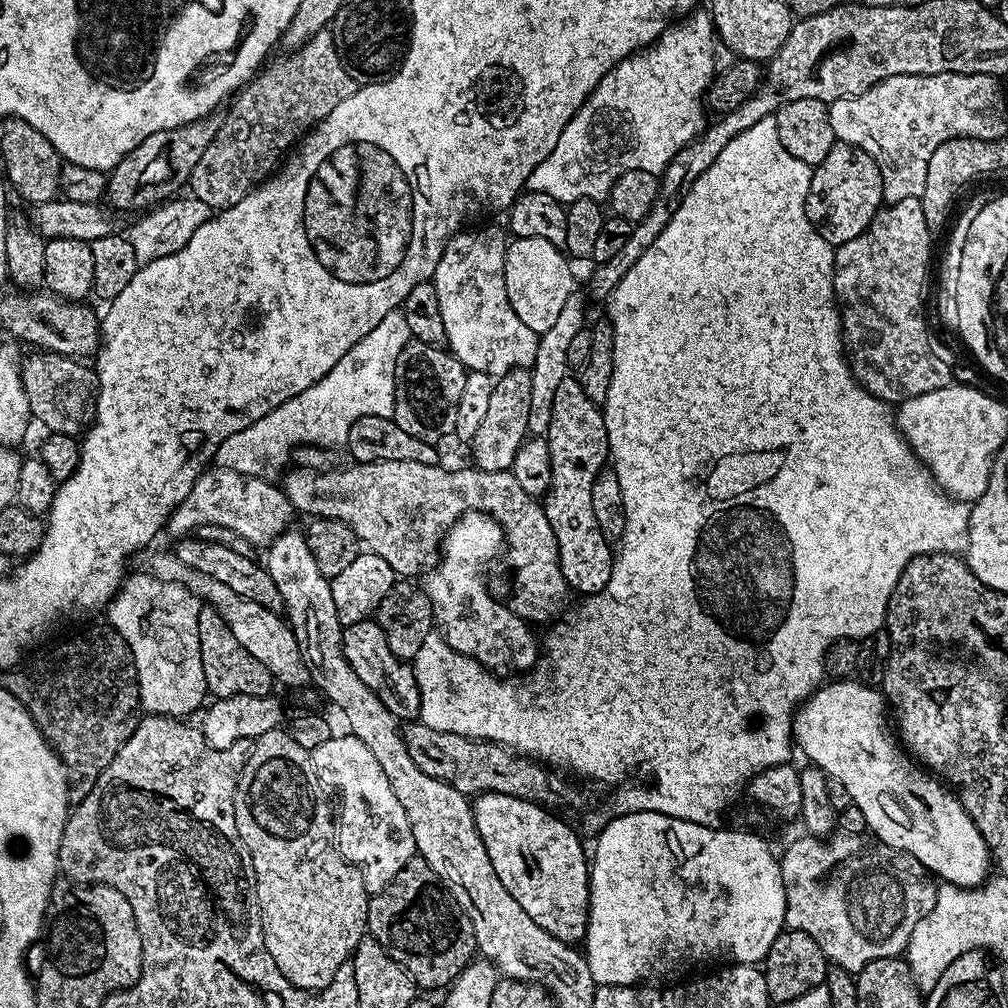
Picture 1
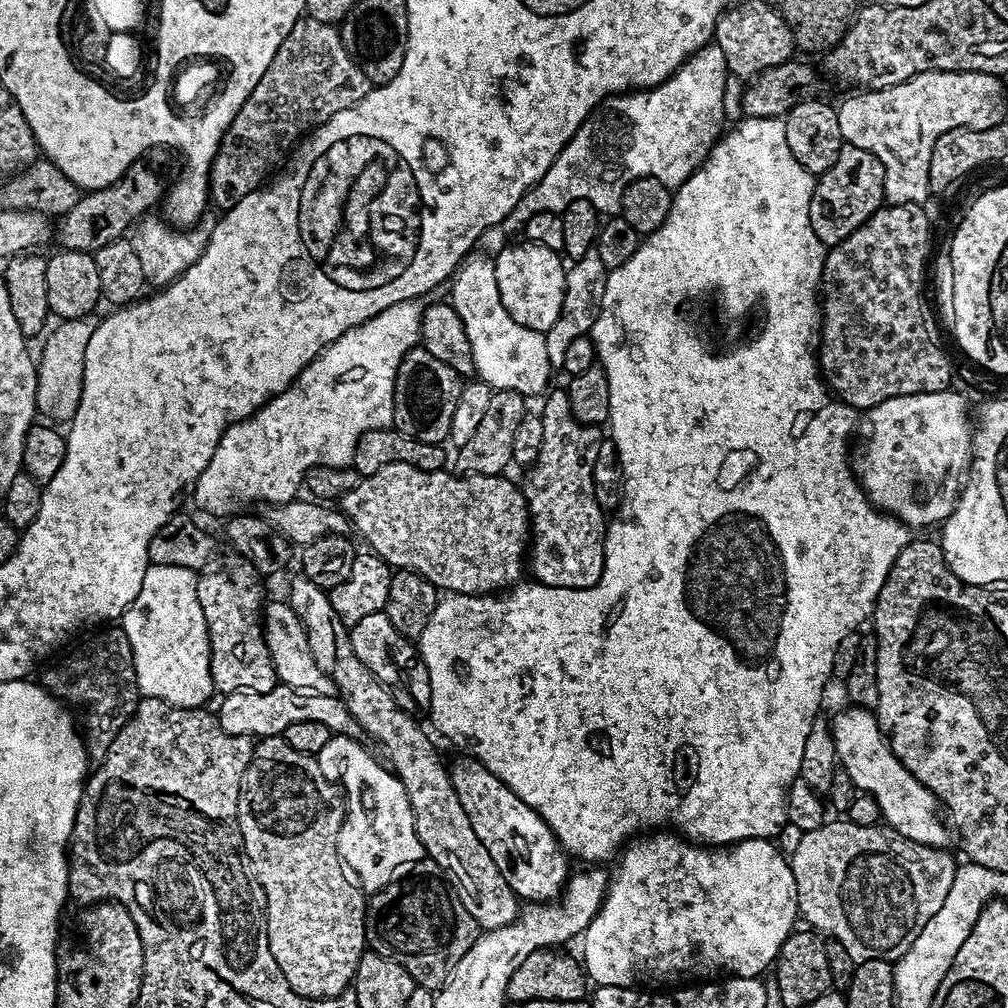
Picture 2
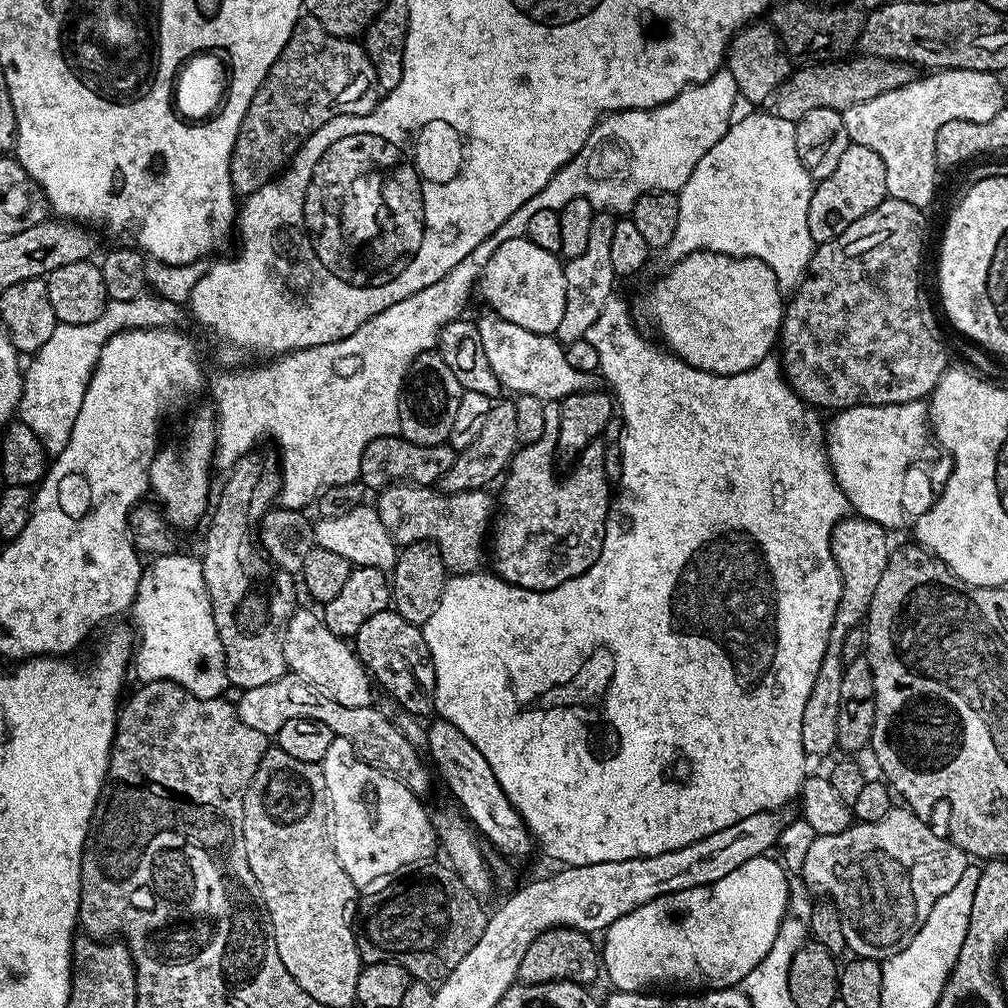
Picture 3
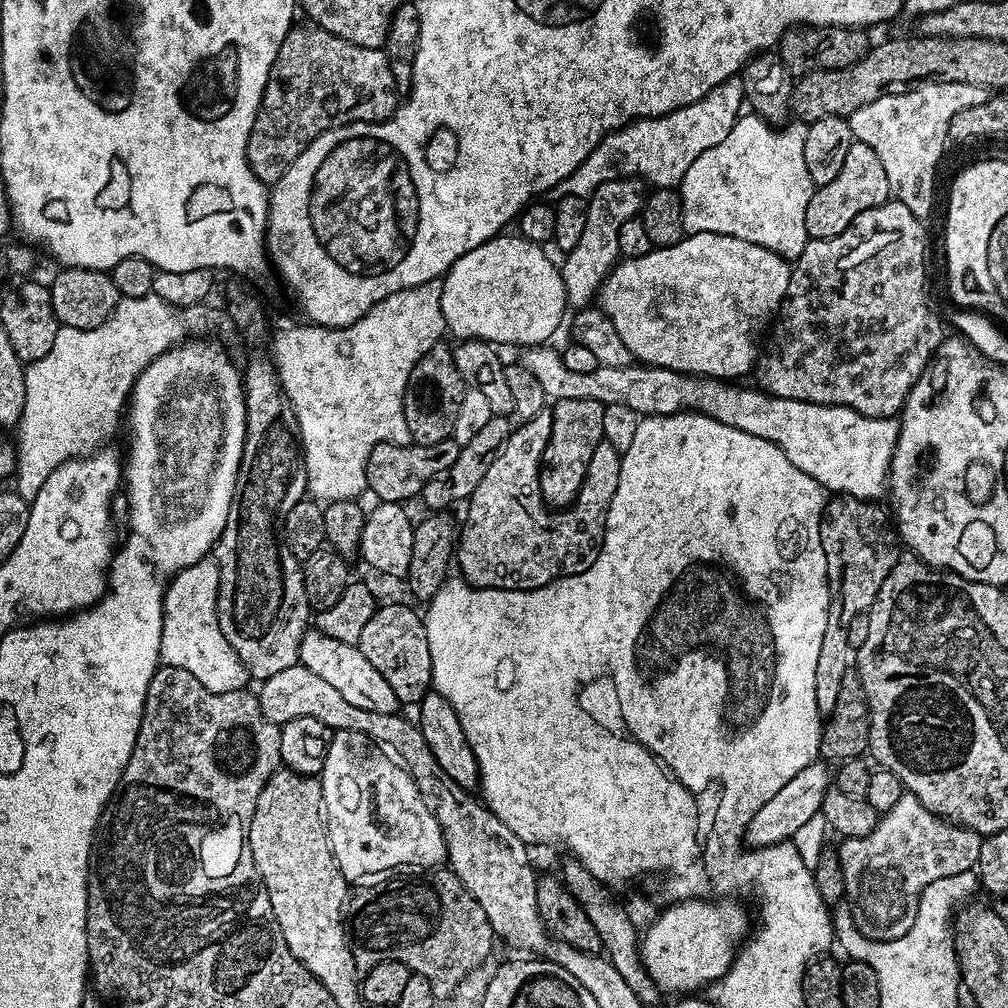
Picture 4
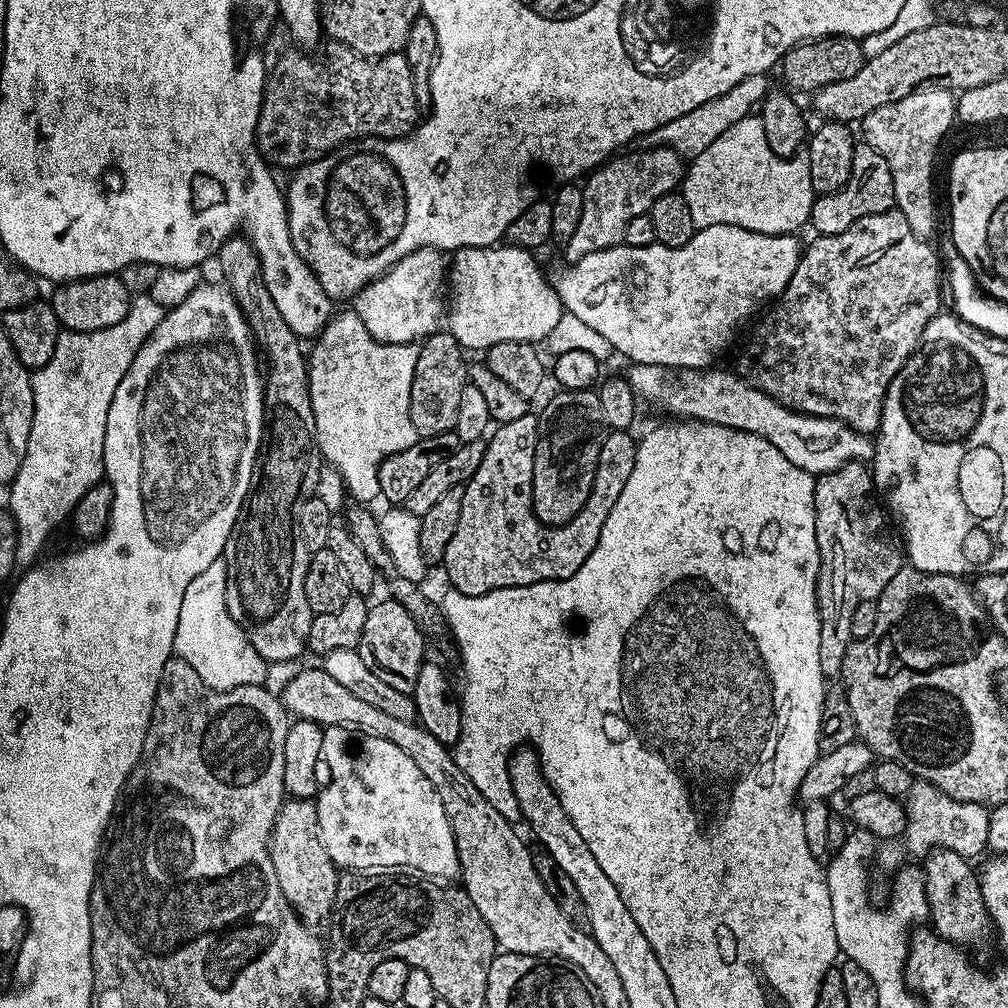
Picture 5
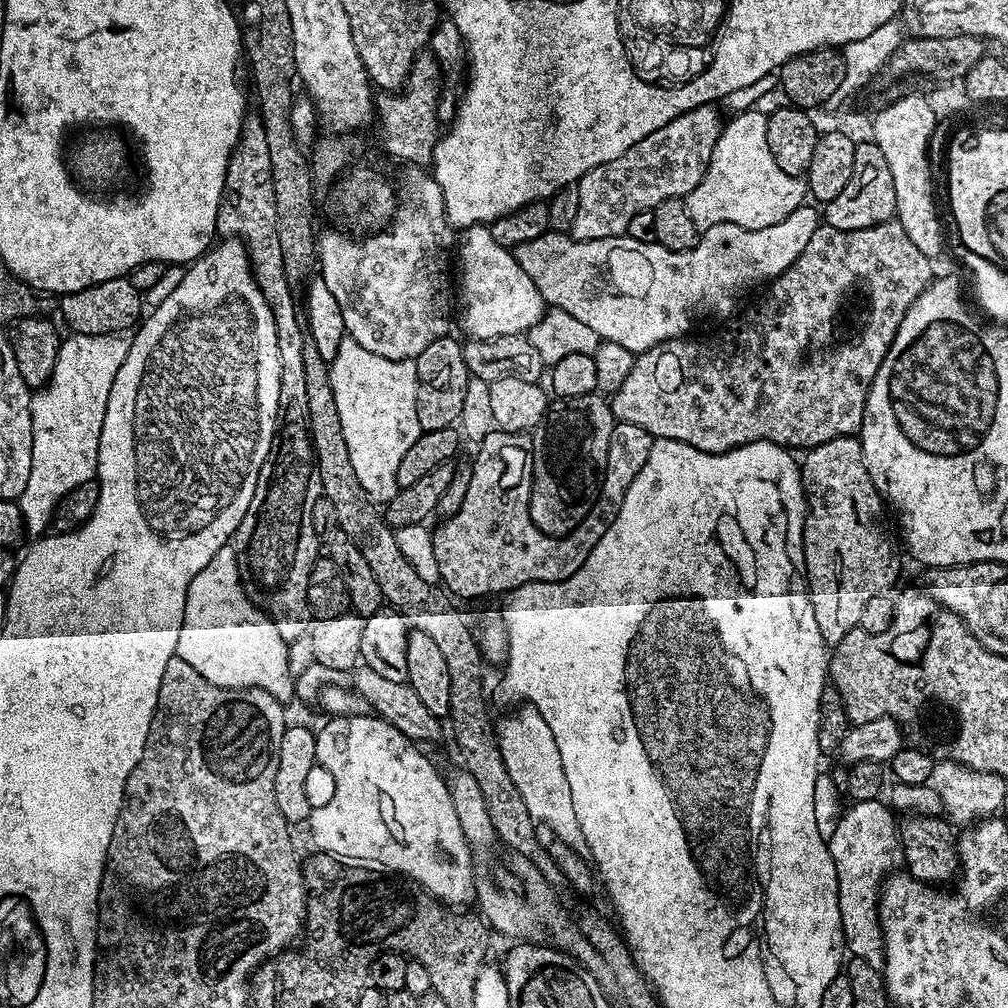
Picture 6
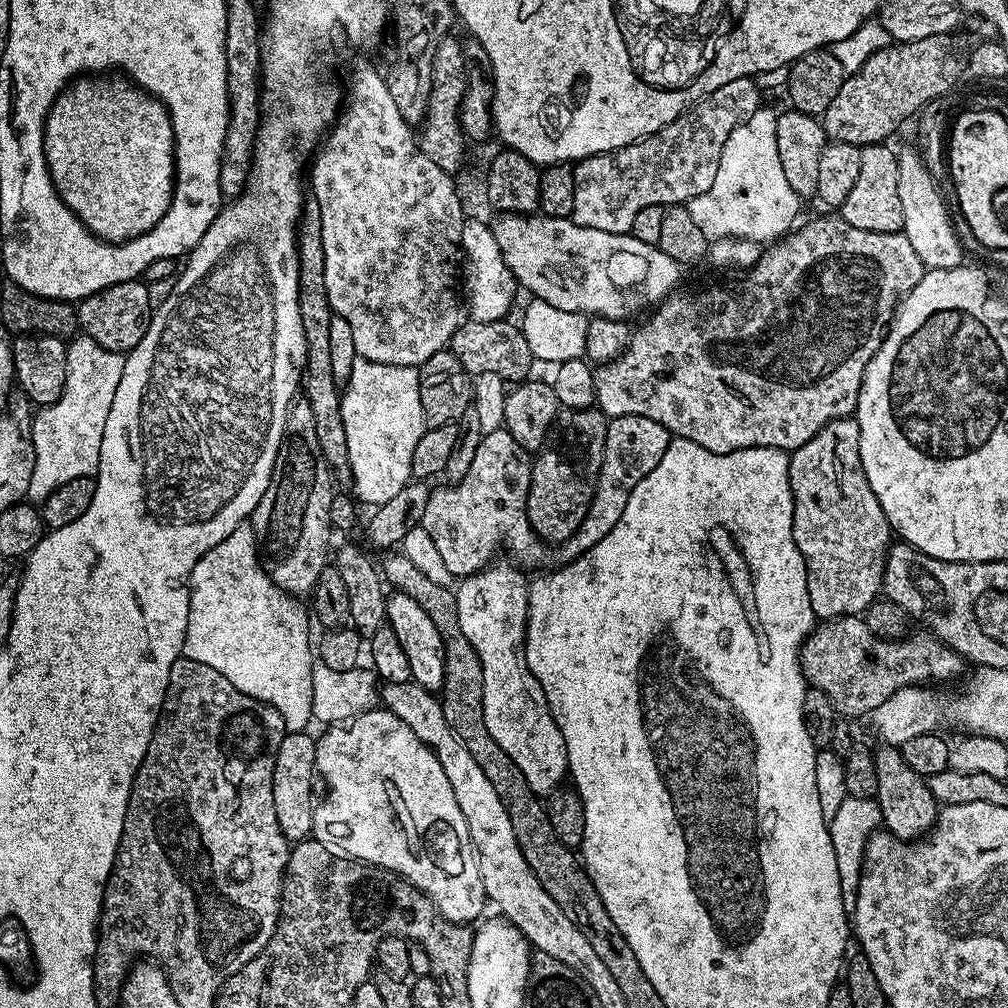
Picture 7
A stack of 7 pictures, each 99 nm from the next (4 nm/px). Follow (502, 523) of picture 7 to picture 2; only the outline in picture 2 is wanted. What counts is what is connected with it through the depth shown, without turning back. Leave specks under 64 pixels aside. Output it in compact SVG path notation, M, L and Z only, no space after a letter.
M566 406L548 408L540 416L542 450L531 465L528 485L523 485L530 517L530 572L539 583L555 588L589 588L602 578L604 569L604 533L606 513L594 498L594 458L598 458L601 429L595 424L580 424Z

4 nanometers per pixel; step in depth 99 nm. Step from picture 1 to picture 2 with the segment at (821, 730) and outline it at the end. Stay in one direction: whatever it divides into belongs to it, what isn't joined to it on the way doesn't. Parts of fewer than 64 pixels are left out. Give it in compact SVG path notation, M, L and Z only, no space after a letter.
M848 706L845 712L831 717L830 727L839 767L850 776L855 788L878 802L883 823L907 840L931 848L944 848L950 828L945 821L945 825L940 821L941 809L935 794L922 786L922 782L918 782L918 778L914 778L914 774L910 774L910 770L906 770L906 766L902 766L902 762L898 762L896 755L888 749L888 741L875 715L869 709Z

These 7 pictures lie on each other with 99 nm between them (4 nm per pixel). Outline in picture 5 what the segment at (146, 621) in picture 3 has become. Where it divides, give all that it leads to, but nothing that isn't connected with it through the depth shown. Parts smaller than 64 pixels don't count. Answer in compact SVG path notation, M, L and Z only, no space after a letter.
M223 559L210 562L182 594L182 614L178 614L178 630L174 638L175 655L180 656L214 690L230 690L238 686L264 684L269 661L264 660L248 641L248 635L230 618L226 610L226 566Z

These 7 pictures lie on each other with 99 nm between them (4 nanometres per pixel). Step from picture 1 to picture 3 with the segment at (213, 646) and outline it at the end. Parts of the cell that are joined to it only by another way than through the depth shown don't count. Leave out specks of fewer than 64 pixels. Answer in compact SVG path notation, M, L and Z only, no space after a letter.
M247 452L239 462L227 473L228 481L220 492L220 501L215 501L214 511L208 524L208 537L204 540L204 556L200 560L202 574L206 578L206 590L210 594L210 606L214 614L214 622L218 630L218 638L224 643L224 662L228 670L229 685L237 689L266 686L266 682L274 682L288 672L288 663L284 653L286 642L286 626L292 613L298 607L296 588L292 585L294 576L288 572L274 570L267 553L258 546L260 520L277 503L280 495L282 464L277 453Z

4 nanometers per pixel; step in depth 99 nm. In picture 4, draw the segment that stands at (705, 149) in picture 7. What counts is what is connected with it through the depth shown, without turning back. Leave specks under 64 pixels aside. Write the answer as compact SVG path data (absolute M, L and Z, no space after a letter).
M625 178L602 182L602 186L598 186L598 190L594 190L592 195L587 197L586 226L582 230L582 238L578 238L578 246L574 246L574 250L570 250L563 257L564 264L562 260L559 265L569 309L583 310L597 299L609 272L621 259L618 250L618 226L633 219L641 211L645 192L645 185L639 179Z

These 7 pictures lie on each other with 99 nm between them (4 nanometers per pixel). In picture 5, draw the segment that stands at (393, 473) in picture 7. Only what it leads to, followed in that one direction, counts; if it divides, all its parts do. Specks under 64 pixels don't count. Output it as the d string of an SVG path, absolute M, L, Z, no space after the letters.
M348 310L341 314L333 315L328 324L321 331L320 335L315 337L316 344L306 356L306 365L308 369L308 393L310 394L310 402L314 410L314 422L316 423L316 447L320 449L321 457L325 461L328 460L334 467L340 471L340 476L344 479L344 484L348 487L348 492L353 496L353 501L368 502L364 500L377 499L380 496L380 487L378 486L378 470L380 463L383 462L390 454L398 454L398 450L406 450L406 446L414 446L417 440L417 434L414 430L414 422L410 422L410 386L414 382L414 366L418 366L418 354L420 353L420 344L383 344L378 342L370 334L370 330L366 330L366 326L362 326L362 322L357 318L355 311Z

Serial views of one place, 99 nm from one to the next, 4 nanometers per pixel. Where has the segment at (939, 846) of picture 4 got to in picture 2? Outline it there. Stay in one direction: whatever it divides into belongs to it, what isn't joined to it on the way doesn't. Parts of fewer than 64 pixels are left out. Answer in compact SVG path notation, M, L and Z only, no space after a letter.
M847 818L834 819L838 820L829 819L827 822L819 824L814 830L803 833L798 848L790 855L790 863L794 870L794 882L798 886L796 907L799 915L802 917L803 923L804 920L808 923L805 925L809 929L846 946L850 958L854 961L886 960L895 962L902 954L906 954L906 950L910 950L914 938L918 938L918 934L922 934L922 926L926 926L926 922L930 922L930 918L934 918L934 914L938 914L942 902L946 902L946 894L950 894L950 886L954 886L954 874L958 867L958 860L955 860L944 848L931 848L925 844L907 840L905 836L898 835L887 826L858 826L853 820Z

